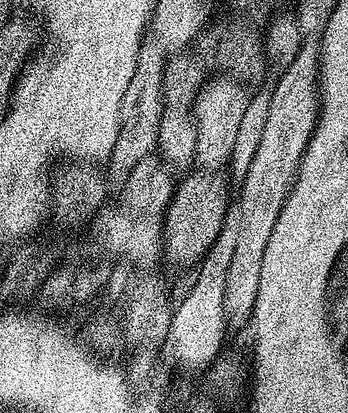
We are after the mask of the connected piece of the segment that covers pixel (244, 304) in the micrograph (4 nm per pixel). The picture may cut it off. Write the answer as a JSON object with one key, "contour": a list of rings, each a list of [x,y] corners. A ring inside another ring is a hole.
{"contour":[[[304,43],[294,61],[275,80],[271,86],[270,112],[267,113],[258,151],[251,160],[245,181],[238,185],[240,196],[236,202],[240,208],[240,229],[226,274],[224,299],[227,324],[236,329],[244,324],[247,326],[252,320],[258,299],[258,283],[262,279],[262,255],[266,255],[270,231],[274,231],[274,223],[278,223],[278,215],[290,195],[300,170],[300,161],[316,130],[316,120],[320,118],[319,48],[315,44]]]}

